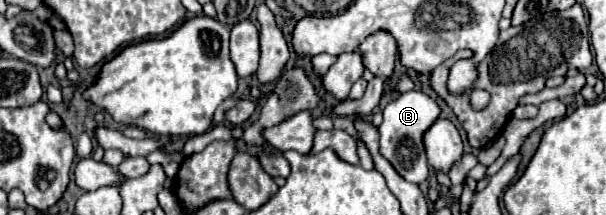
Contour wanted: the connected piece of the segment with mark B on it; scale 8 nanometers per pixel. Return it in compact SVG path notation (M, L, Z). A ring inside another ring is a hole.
M406 91L406 93L398 95L394 101L390 101L384 107L382 115L384 115L384 121L378 127L378 131L380 131L380 155L392 163L392 167L400 173L400 177L404 177L410 183L422 185L430 175L428 161L424 155L424 145L422 145L422 133L440 115L440 107L428 95L424 95L420 91Z

